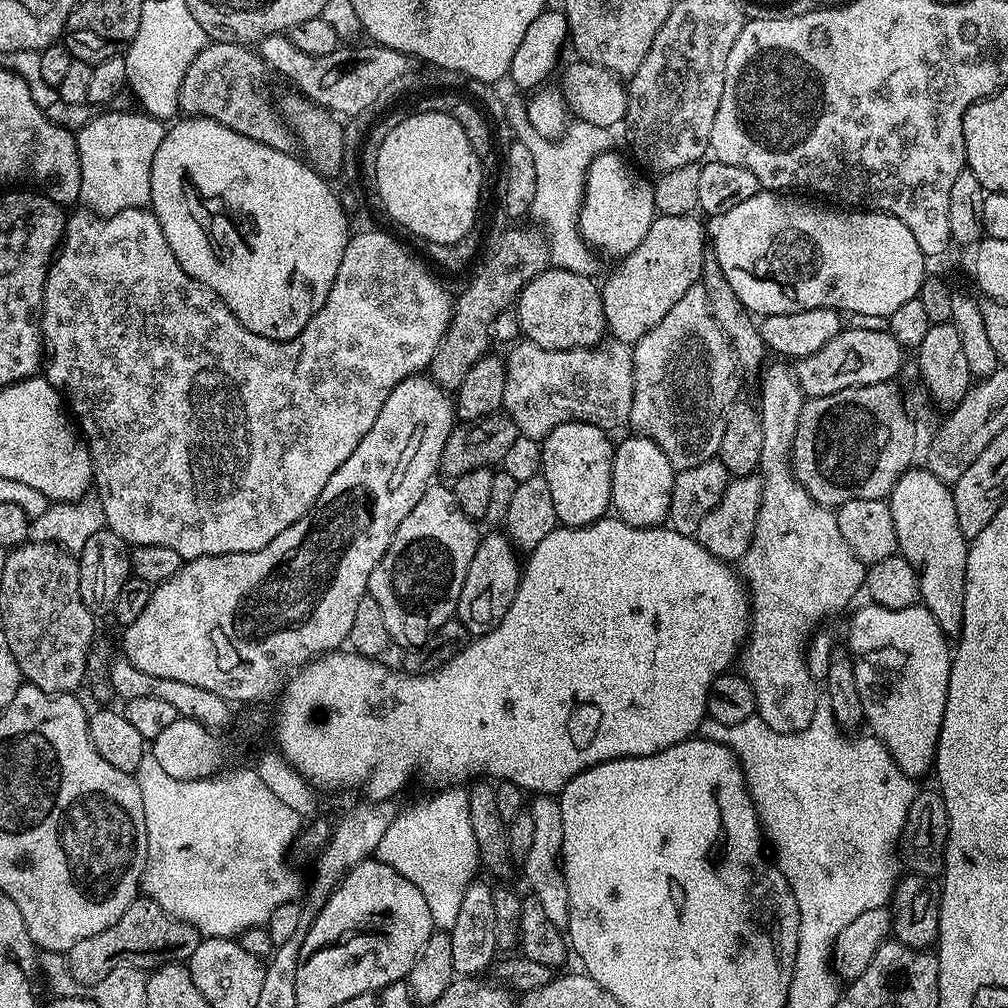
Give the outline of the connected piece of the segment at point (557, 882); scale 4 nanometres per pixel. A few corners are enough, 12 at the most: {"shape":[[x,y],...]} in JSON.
{"shape":[[559,799],[531,801],[534,838],[522,862],[531,895],[554,926],[567,929]]}

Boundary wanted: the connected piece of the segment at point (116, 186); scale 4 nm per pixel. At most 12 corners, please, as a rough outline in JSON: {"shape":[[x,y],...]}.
{"shape":[[93,115],[75,133],[79,203],[148,208],[165,121]]}

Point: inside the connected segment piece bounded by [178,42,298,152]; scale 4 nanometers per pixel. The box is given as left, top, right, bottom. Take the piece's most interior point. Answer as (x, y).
(225, 81)

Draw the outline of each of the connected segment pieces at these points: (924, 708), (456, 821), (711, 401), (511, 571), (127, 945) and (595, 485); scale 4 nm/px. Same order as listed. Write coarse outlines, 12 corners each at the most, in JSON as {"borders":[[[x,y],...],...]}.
{"borders":[[[923,606],[853,614],[867,727],[929,775],[950,644]],[[468,788],[398,812],[374,856],[451,930],[477,879]],[[690,286],[632,348],[631,427],[717,459],[741,373]],[[492,530],[477,543],[455,619],[472,638],[506,618],[521,557]],[[140,894],[66,955],[91,986],[115,967],[187,962],[200,931]],[[570,422],[542,441],[557,521],[581,528],[612,507],[613,441]]]}

